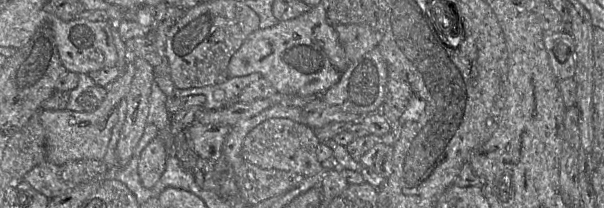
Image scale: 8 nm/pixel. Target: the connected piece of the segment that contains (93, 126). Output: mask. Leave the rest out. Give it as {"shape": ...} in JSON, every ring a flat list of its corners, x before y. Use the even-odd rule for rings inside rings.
{"shape":[[127,50,125,67,119,77,108,86,104,101,94,111,76,112,68,109,39,111,39,118,46,135,46,156,48,161,56,165,63,165,80,159,104,159,111,139,112,129,118,121,120,102,127,96,134,78,134,59,133,52]]}

